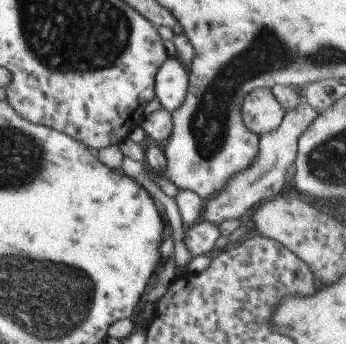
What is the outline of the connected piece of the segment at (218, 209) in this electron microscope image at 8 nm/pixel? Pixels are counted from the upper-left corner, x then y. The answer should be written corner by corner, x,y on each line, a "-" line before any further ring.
304,100
294,109
285,111
280,125
276,129
259,135
256,160
252,160
251,164
243,169
243,172
230,176
227,179
227,184
224,184
219,192
206,198
206,201
202,201
203,206
199,219
204,219
204,221
214,223
214,225
218,225
226,219
240,219
248,209
252,209
264,200
278,195
278,191
284,183
286,169
292,166
295,160
297,139
302,131
316,119
318,114

